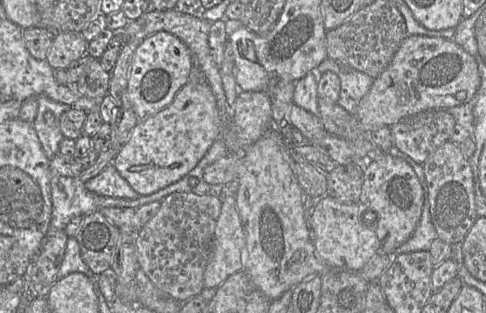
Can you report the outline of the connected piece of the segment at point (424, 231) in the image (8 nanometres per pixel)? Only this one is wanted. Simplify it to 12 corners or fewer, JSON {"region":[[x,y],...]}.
{"region":[[395,146],[388,152],[410,163],[424,196],[413,235],[394,253],[429,251],[438,236],[430,217],[429,191],[423,166]]}

